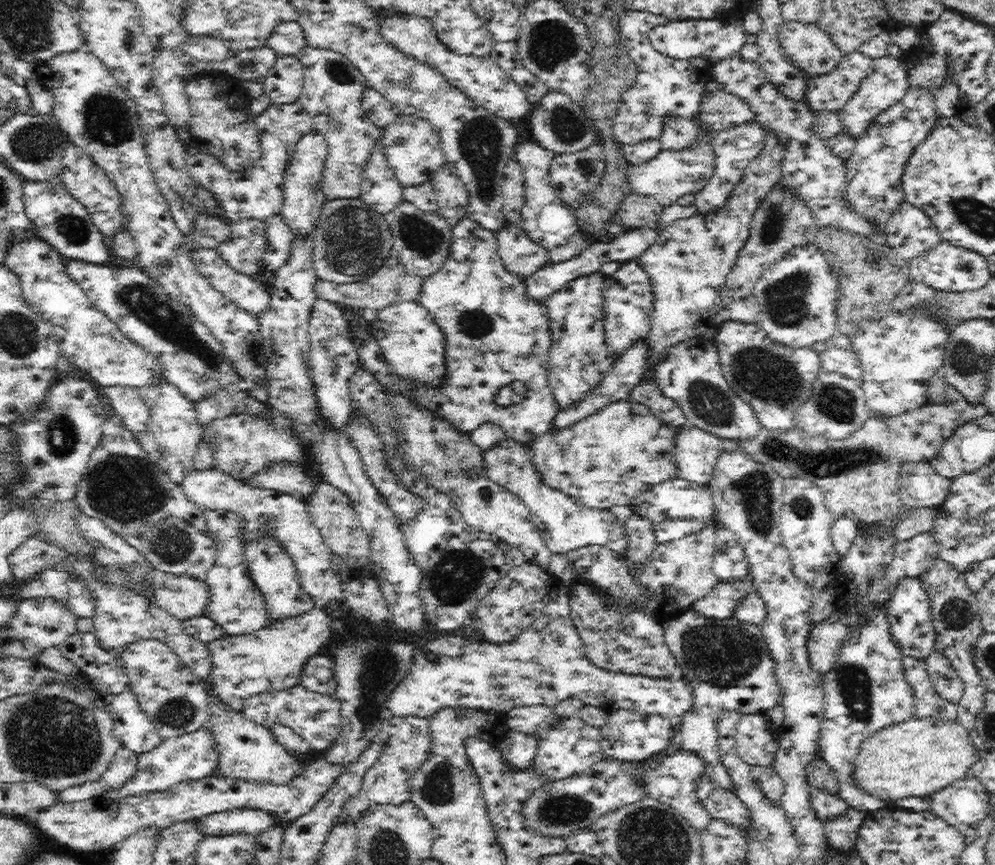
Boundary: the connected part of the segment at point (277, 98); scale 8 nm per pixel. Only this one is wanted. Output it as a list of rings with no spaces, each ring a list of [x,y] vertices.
[[[297,56],[279,57],[261,80],[268,100],[273,105],[287,105],[298,101],[304,90],[304,71]]]

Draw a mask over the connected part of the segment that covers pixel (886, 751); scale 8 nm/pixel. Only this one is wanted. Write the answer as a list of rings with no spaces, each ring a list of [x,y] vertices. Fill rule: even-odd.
[[[912,718],[878,730],[863,741],[853,761],[852,783],[856,788],[860,788],[860,791],[886,802],[893,803],[904,798],[927,798],[953,781],[968,775],[970,768],[979,760],[978,754],[967,730],[959,723],[950,724],[934,718]]]

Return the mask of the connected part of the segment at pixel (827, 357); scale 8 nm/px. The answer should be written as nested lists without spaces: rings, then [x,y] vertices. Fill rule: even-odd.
[[[832,335],[825,341],[826,347],[817,353],[820,359],[820,372],[834,372],[844,378],[861,379],[861,366],[852,350],[851,338]]]

